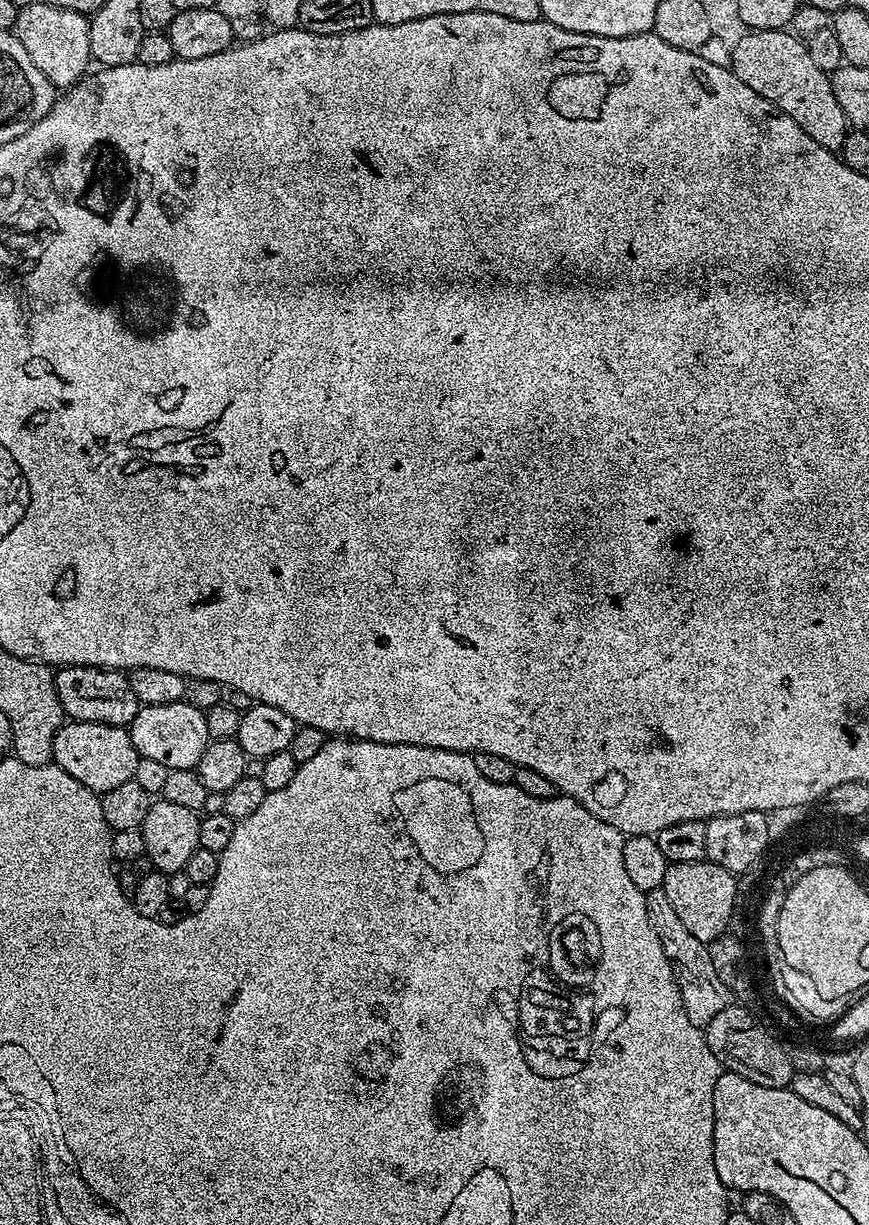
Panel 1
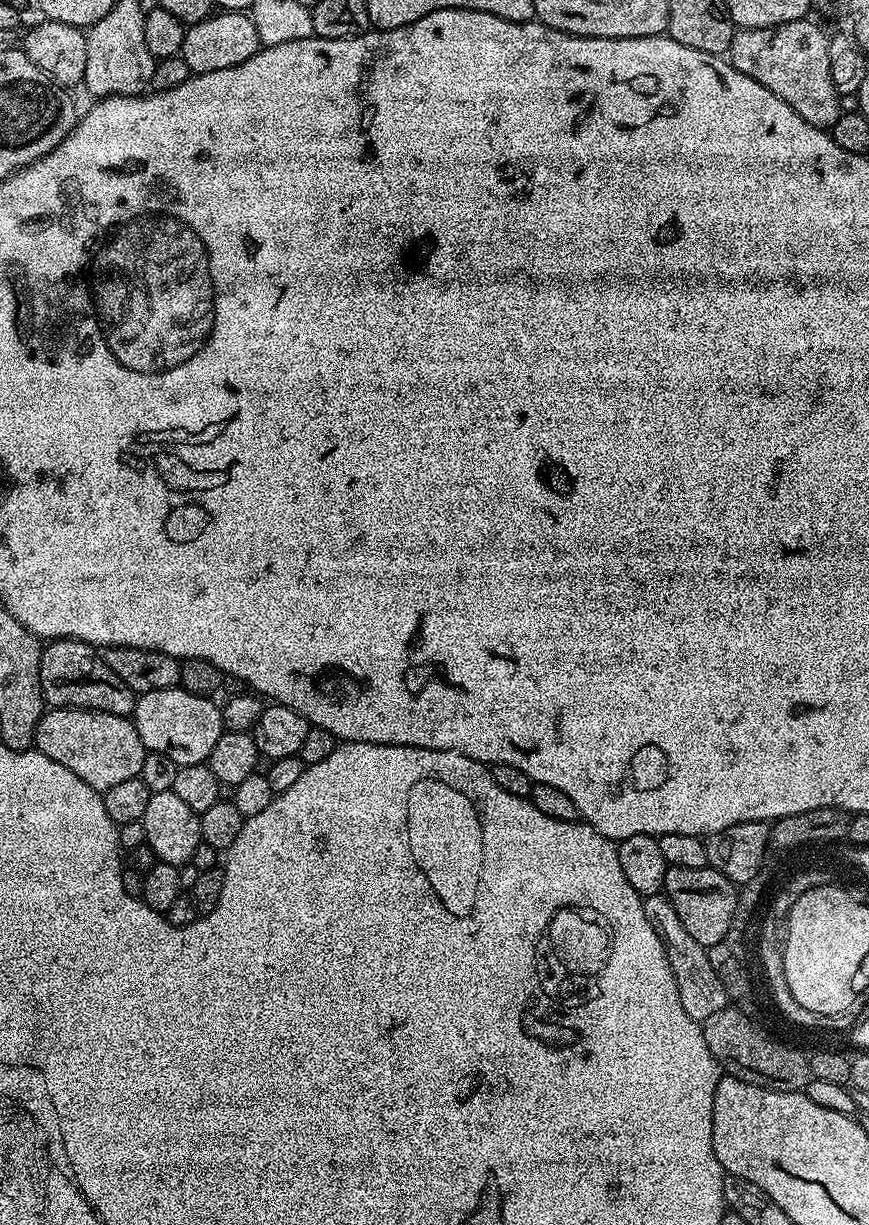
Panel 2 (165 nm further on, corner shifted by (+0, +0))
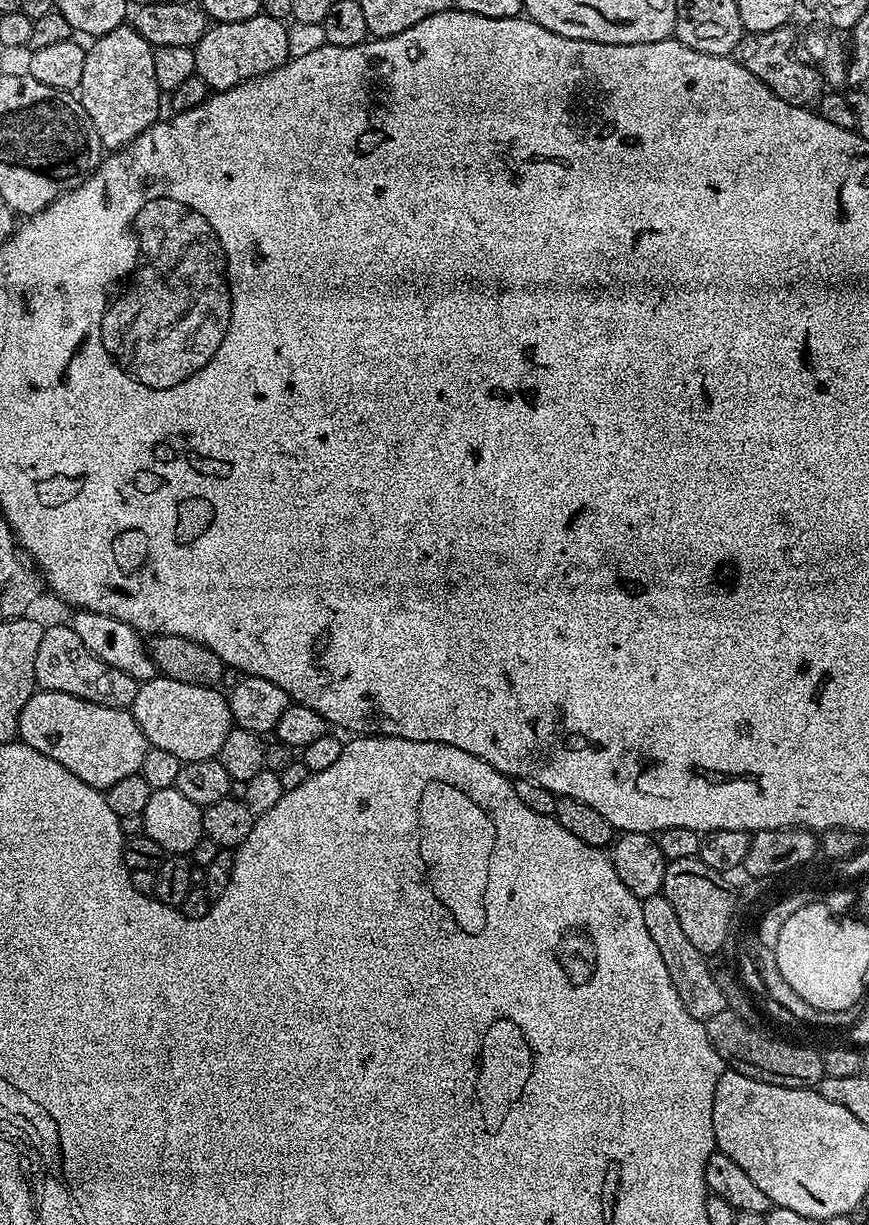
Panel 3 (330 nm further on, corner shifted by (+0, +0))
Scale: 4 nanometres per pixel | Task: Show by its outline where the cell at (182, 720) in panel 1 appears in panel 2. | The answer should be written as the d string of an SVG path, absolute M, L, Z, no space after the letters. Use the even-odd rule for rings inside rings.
M179 686L166 690L141 692L136 698L136 709L130 717L148 752L164 754L178 766L202 764L224 731L224 713L215 699L190 694Z

